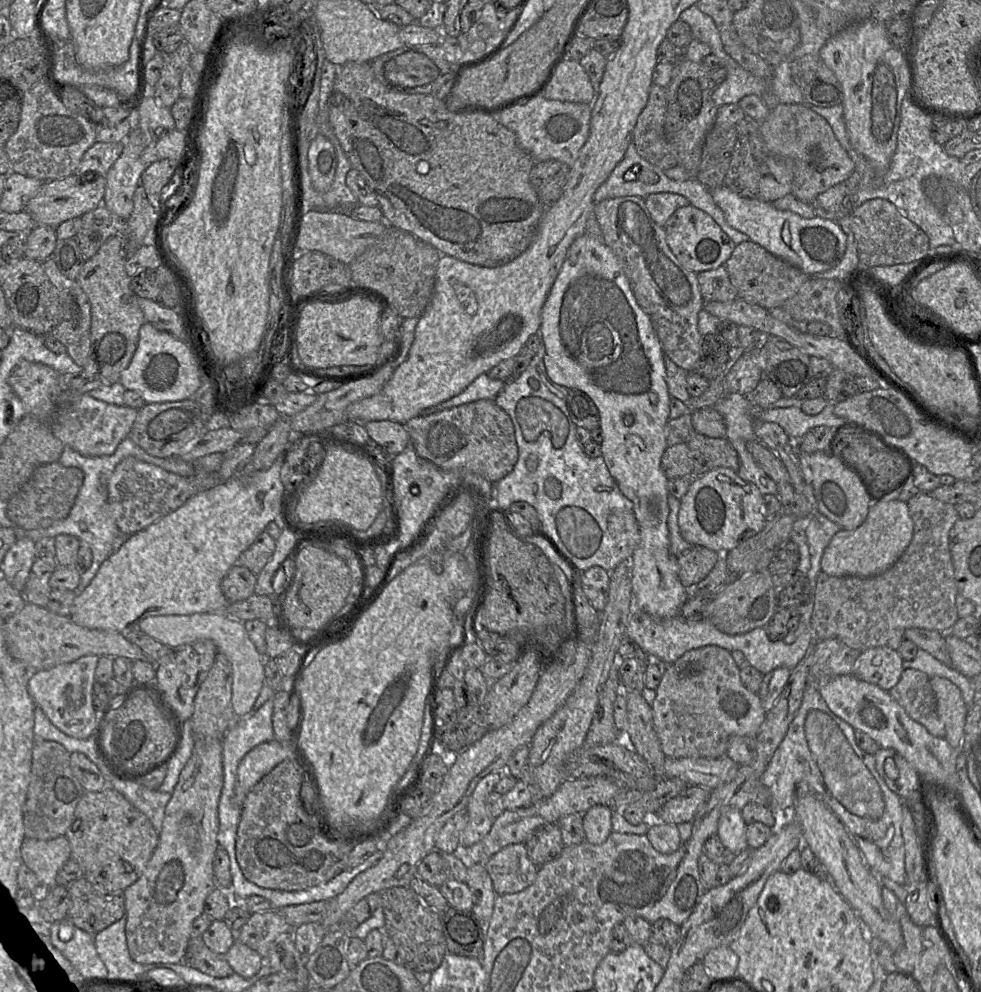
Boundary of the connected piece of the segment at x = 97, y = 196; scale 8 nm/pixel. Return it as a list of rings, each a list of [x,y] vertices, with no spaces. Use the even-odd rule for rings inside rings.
[[[95,173],[72,174],[65,178],[43,181],[38,192],[27,202],[24,209],[35,225],[57,227],[62,222],[81,217],[83,214],[102,205],[106,188],[105,176]]]

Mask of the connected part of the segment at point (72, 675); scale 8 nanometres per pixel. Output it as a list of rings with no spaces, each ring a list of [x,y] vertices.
[[[87,655],[74,662],[37,671],[31,675],[27,690],[36,706],[61,732],[76,739],[86,739],[95,725],[96,711],[92,702],[92,687],[99,656]]]

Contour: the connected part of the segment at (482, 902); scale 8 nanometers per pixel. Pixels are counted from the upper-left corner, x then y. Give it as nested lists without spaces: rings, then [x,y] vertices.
[[[475,864],[468,868],[466,884],[474,896],[471,911],[480,922],[485,938],[497,896],[485,864]]]

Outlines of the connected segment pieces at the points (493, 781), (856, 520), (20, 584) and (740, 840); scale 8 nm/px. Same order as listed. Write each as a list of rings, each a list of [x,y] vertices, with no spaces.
[[[490,773],[476,785],[466,806],[468,822],[459,836],[459,845],[469,847],[480,841],[490,831],[493,819],[488,815],[485,802],[501,779],[502,773]]]
[[[799,451],[799,460],[806,480],[813,487],[816,510],[845,530],[859,527],[867,518],[875,498],[870,495],[864,481],[846,469],[835,458],[824,452],[805,453]]]
[[[29,537],[17,539],[1,565],[1,577],[21,592],[25,589],[32,565],[37,558],[35,544],[36,541]]]
[[[729,809],[720,816],[716,834],[725,848],[739,854],[748,848],[746,826],[740,811]]]

